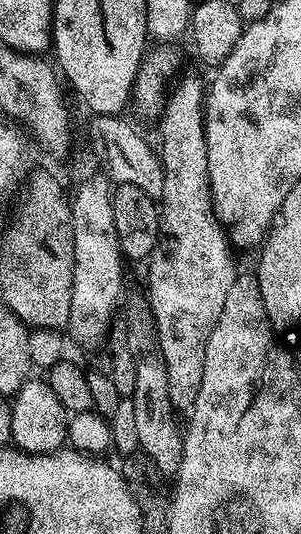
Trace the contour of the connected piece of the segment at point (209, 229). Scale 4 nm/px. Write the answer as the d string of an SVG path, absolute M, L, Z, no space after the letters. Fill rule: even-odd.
M190 77L167 96L164 112L158 121L160 133L164 136L158 144L158 156L164 164L164 186L158 198L160 241L146 262L146 296L152 304L158 327L158 339L166 363L166 379L170 379L170 403L178 411L191 410L194 399L198 399L198 390L202 387L202 367L206 359L206 339L210 339L210 331L214 331L214 323L218 323L218 315L222 315L226 295L238 272L236 261L232 258L233 246L212 201L212 183L208 174L204 138L205 101L205 86Z

